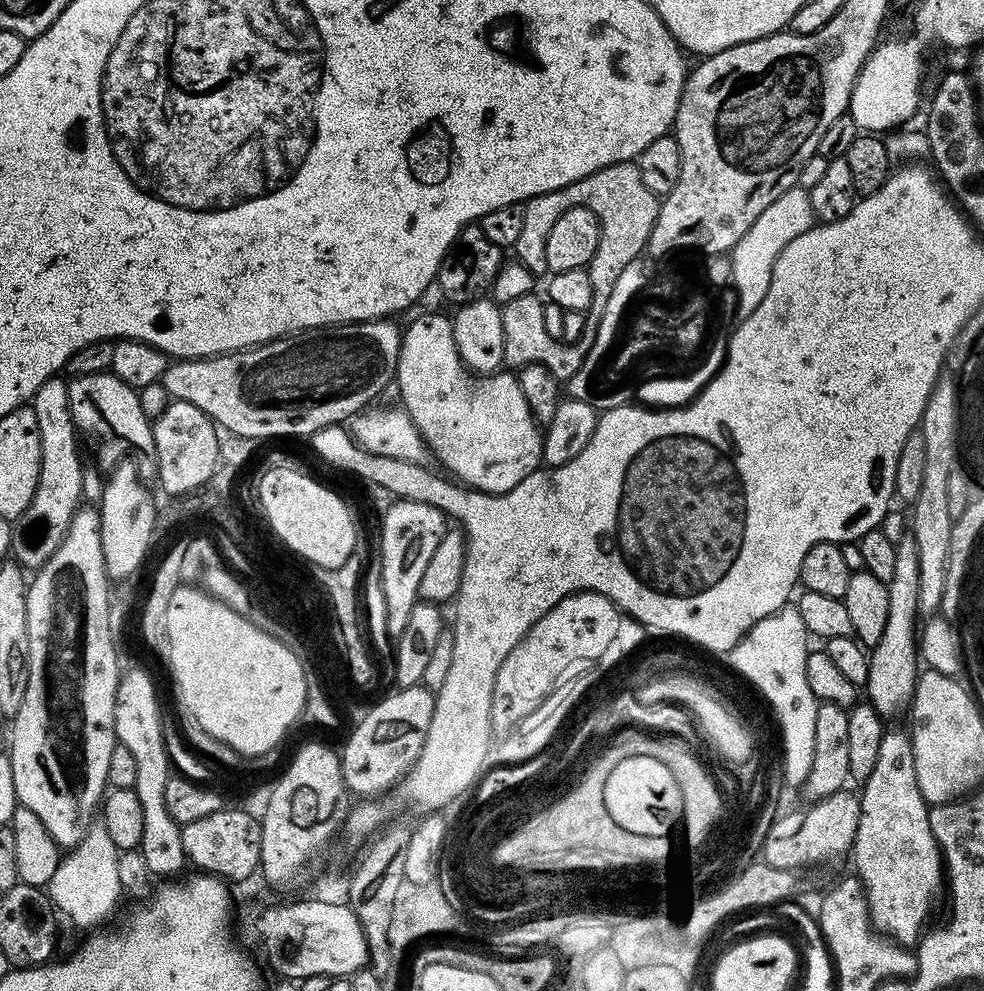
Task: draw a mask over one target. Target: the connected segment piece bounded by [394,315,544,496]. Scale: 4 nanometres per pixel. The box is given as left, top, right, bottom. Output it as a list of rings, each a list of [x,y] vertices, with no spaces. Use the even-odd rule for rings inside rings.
[[[446,315],[444,316],[420,316],[417,320],[412,320],[403,329],[400,337],[400,353],[398,354],[398,362],[396,363],[396,375],[394,377],[394,388],[400,391],[400,400],[403,411],[407,412],[410,419],[414,422],[414,426],[418,430],[420,439],[424,441],[424,447],[444,468],[449,468],[451,475],[455,477],[459,483],[474,488],[478,492],[491,492],[493,496],[501,496],[504,492],[514,490],[514,486],[518,486],[518,482],[522,482],[522,478],[529,476],[531,472],[537,471],[541,467],[544,459],[544,437],[542,428],[537,424],[535,418],[531,414],[530,406],[527,405],[526,398],[523,397],[522,388],[519,386],[517,377],[508,370],[497,370],[491,374],[484,374],[477,378],[473,373],[468,371],[468,367],[460,361],[460,355],[456,349],[456,343],[452,337],[452,322]]]

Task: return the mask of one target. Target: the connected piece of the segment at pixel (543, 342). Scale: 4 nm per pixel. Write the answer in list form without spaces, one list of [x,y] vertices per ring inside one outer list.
[[[636,162],[606,166],[586,178],[578,178],[578,182],[567,184],[565,188],[550,190],[550,194],[538,194],[524,201],[524,218],[522,231],[514,249],[515,259],[528,267],[533,274],[545,271],[544,247],[546,234],[550,234],[550,226],[558,222],[558,218],[571,208],[589,208],[600,223],[598,250],[592,263],[588,265],[590,282],[594,286],[592,305],[587,310],[588,325],[582,330],[582,338],[578,342],[566,344],[561,339],[550,337],[543,326],[543,308],[541,301],[533,298],[509,300],[501,307],[502,338],[504,339],[504,364],[509,369],[519,370],[528,363],[541,363],[550,370],[550,374],[559,382],[566,382],[576,374],[590,346],[596,337],[596,327],[606,310],[606,302],[614,290],[614,282],[626,270],[626,266],[637,263],[648,247],[648,239],[654,230],[654,222],[660,213],[660,200],[650,190],[646,190],[646,182],[642,182],[640,165]]]

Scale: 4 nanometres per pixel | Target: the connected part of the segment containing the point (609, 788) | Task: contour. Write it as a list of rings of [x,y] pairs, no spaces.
[[[630,756],[618,766],[614,766],[604,783],[604,808],[626,830],[635,836],[667,836],[673,830],[672,827],[681,823],[680,807],[682,798],[678,794],[678,782],[674,782],[674,774],[670,774],[667,763],[657,760],[654,756]]]

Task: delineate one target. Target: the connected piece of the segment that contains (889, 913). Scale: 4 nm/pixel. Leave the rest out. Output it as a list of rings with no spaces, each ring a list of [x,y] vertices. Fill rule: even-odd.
[[[885,731],[882,747],[878,749],[878,762],[870,778],[863,781],[864,792],[860,797],[860,825],[856,840],[852,843],[850,856],[856,859],[856,872],[864,885],[864,896],[868,899],[868,917],[877,933],[891,938],[897,945],[912,946],[920,940],[925,931],[924,923],[936,904],[936,899],[946,892],[946,865],[940,851],[940,843],[930,830],[928,809],[930,805],[922,798],[918,778],[914,770],[912,738],[907,731]]]

